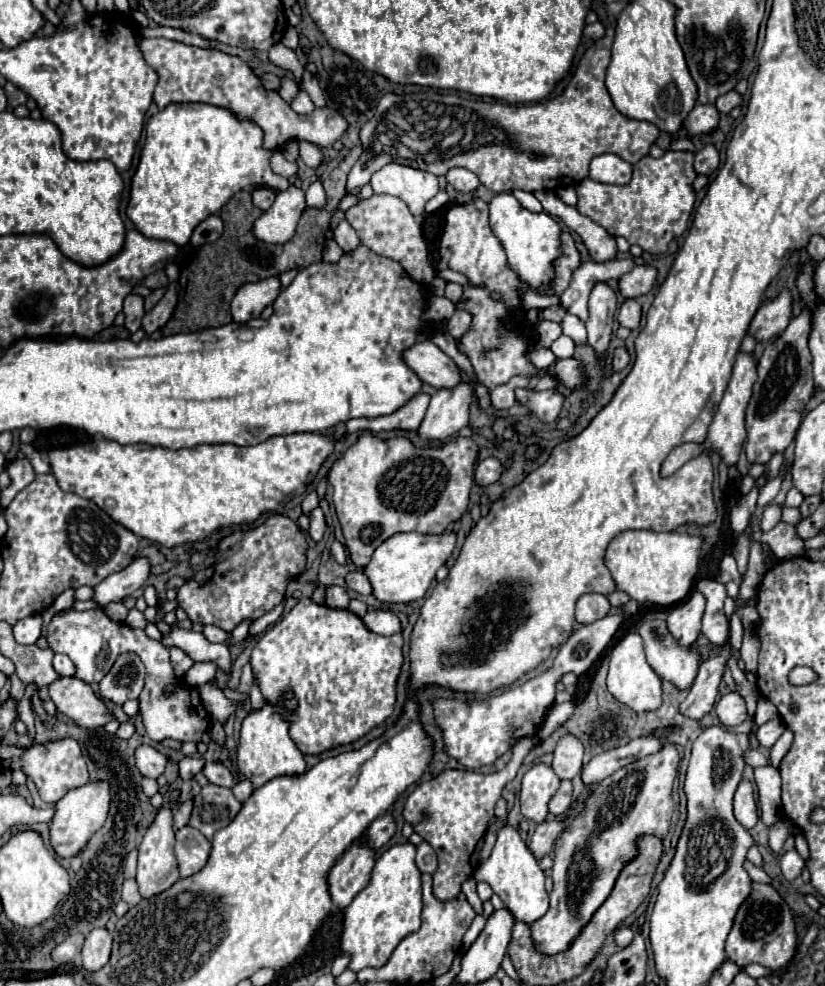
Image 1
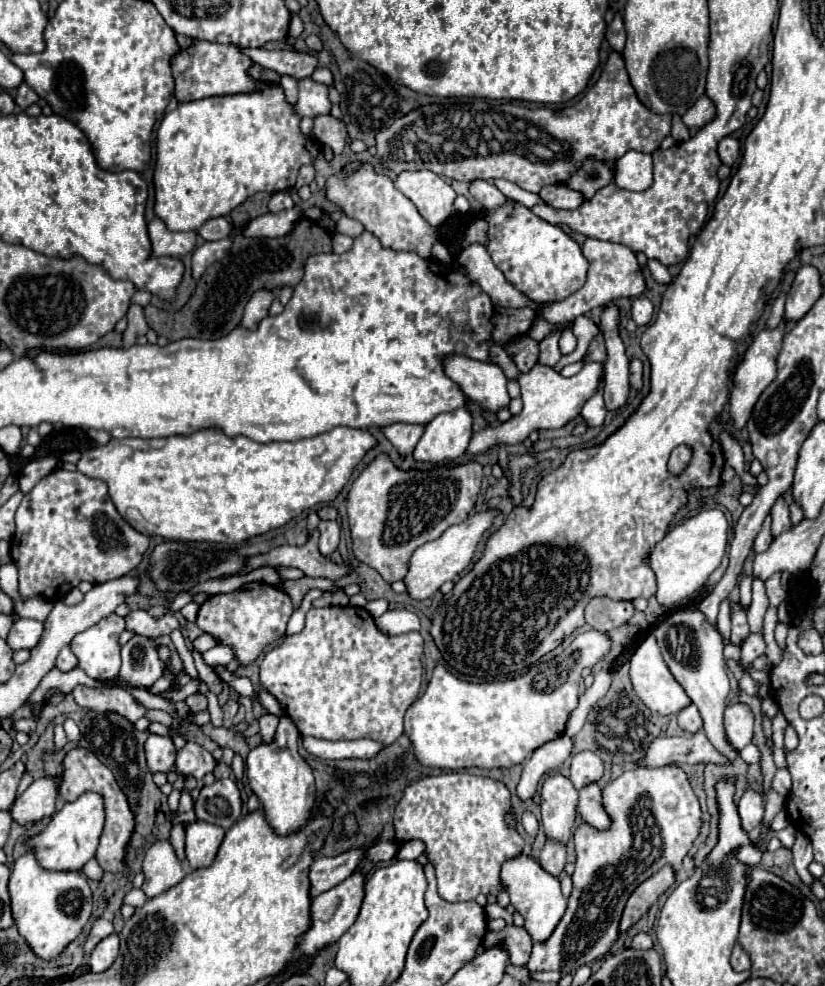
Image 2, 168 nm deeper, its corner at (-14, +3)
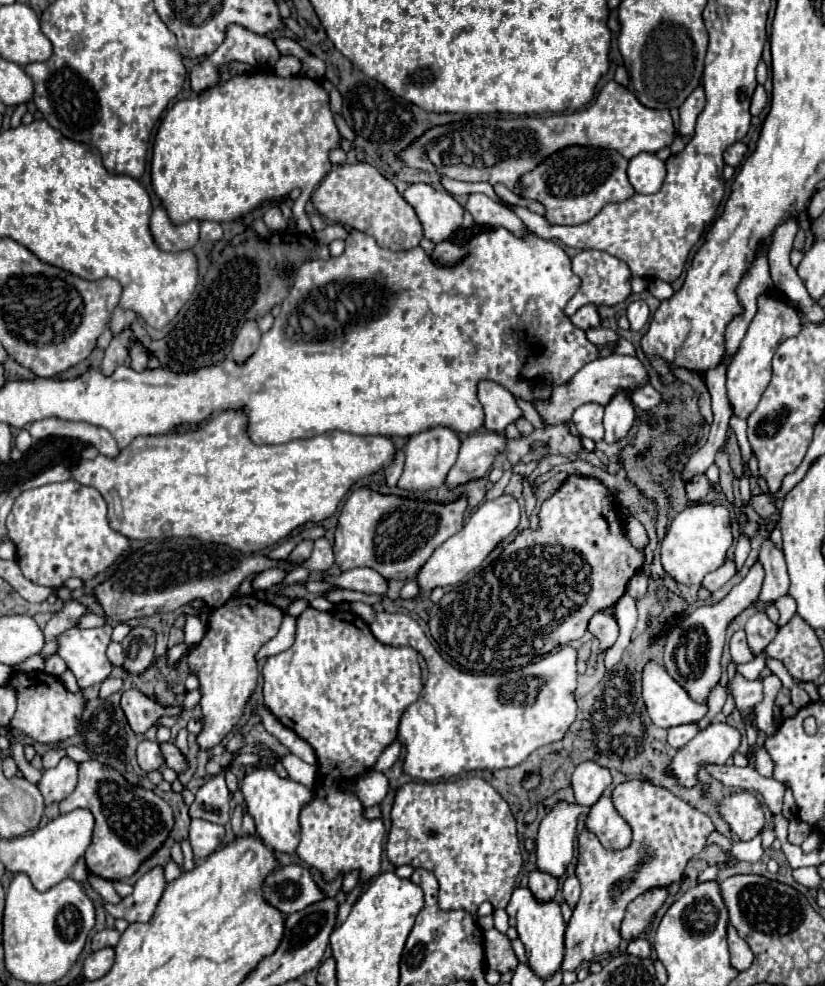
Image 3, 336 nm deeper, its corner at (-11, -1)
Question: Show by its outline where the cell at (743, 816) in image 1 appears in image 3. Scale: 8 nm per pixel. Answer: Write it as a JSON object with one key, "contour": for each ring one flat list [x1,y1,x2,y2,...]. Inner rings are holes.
{"contour":[[750,791,730,793,716,801,716,813,726,821,728,829,740,839,754,839,764,827,764,811]]}

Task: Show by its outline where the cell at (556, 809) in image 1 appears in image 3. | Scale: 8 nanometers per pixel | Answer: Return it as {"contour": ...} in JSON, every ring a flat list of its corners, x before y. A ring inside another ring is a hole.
{"contour":[[602,795,598,803,592,805,586,827,596,833,596,837,606,849,624,849,632,841,632,829,618,815,608,795]]}

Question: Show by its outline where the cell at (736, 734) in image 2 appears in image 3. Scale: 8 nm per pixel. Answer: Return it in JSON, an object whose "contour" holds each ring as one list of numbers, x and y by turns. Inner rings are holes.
{"contour":[[714,723,704,731,678,749,672,757,666,773,676,777,680,787,694,787,698,785,698,771,706,765,724,765,740,745,738,729,730,727,728,723]]}

